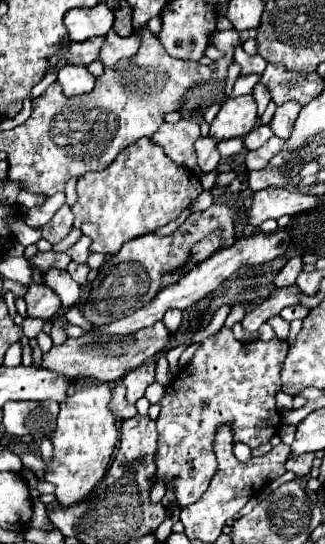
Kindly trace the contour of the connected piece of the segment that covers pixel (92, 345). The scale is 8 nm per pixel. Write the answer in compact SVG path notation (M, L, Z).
M156 322L154 326L148 326L144 330L136 330L136 334L124 334L124 336L96 336L96 334L84 334L80 338L68 338L60 346L52 346L50 352L42 354L42 368L66 374L70 378L98 378L102 382L114 382L128 374L130 370L138 368L158 352L162 352L170 344L170 332L162 322Z

